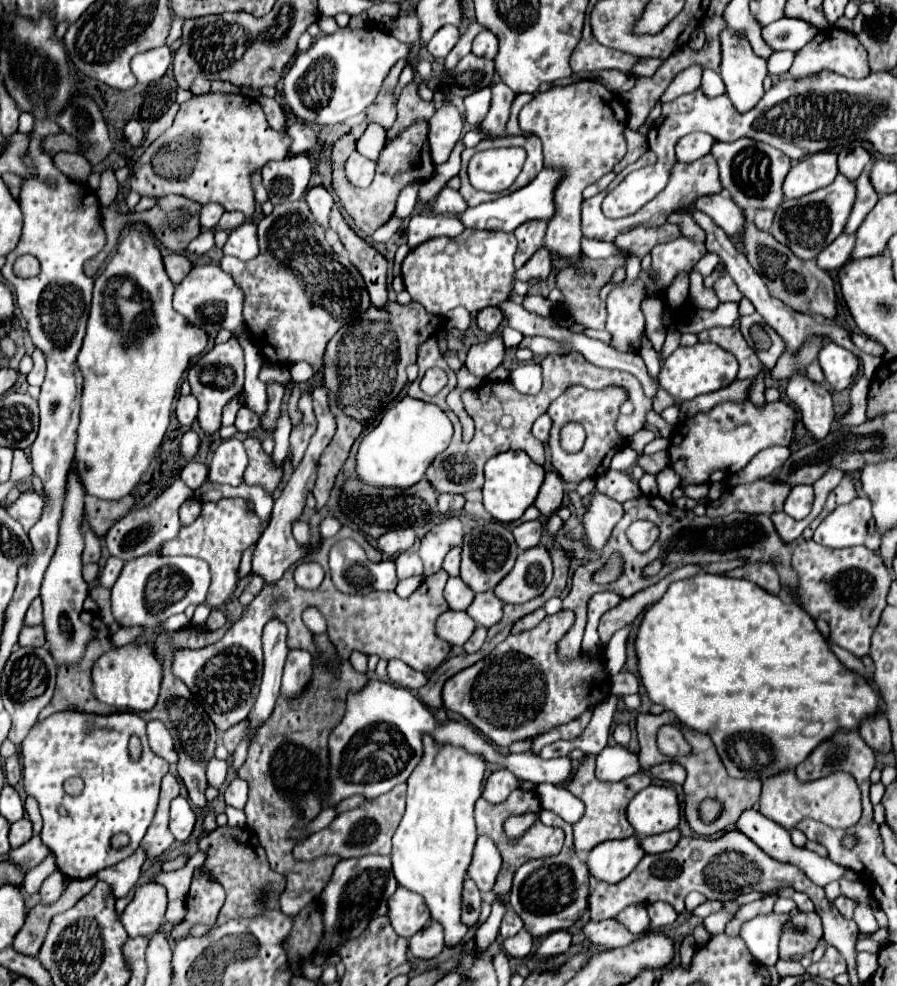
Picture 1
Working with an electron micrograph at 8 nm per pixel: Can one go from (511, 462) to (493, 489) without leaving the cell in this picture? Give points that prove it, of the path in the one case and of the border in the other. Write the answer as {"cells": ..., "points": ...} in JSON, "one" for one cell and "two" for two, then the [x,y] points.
{"cells":"one","points":[[499,484]]}

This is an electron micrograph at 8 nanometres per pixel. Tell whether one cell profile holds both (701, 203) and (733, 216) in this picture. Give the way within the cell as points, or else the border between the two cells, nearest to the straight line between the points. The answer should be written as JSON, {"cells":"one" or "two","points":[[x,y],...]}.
{"cells":"one","points":[[717,211]]}

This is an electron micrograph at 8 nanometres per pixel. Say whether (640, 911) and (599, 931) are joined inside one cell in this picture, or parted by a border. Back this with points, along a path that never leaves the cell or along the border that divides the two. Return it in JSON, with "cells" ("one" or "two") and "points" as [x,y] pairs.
{"cells":"two","points":[[617,918],[622,924],[624,924],[624,926],[626,926],[626,928],[632,934],[642,936]]}

